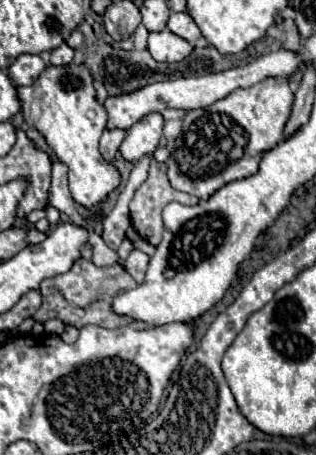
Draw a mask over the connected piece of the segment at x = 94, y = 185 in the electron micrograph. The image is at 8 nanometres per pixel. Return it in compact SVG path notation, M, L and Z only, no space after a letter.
M85 63L81 65L47 65L45 71L37 77L37 81L31 87L17 87L17 97L21 103L21 111L25 117L25 123L35 127L47 141L49 147L53 147L55 157L67 165L67 177L69 177L69 191L73 195L73 199L77 203L81 203L83 207L91 209L99 203L103 203L107 199L107 195L111 195L117 185L119 185L119 171L107 163L101 153L99 153L99 137L105 131L105 123L107 123L107 113L103 109L103 105L97 101L95 97L95 87L93 87L93 75L89 71L89 67Z

